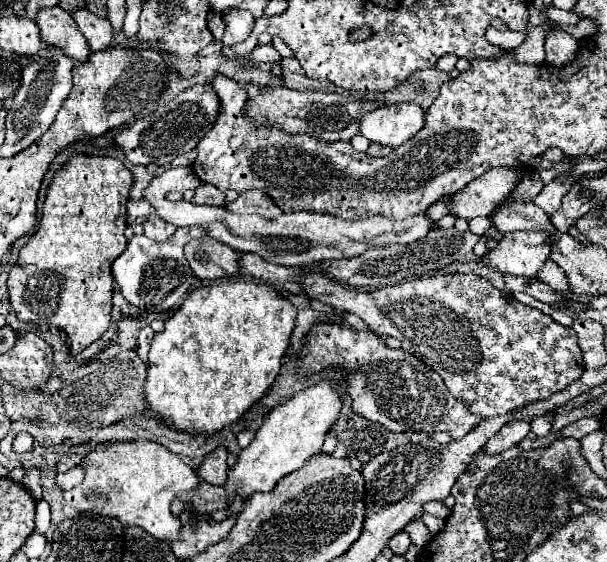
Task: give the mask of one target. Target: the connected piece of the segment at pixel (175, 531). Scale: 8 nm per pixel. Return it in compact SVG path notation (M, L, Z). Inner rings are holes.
M139 439L125 443L105 443L93 449L81 465L85 467L83 483L63 493L71 507L117 517L125 525L137 525L145 529L155 539L177 541L181 537L183 523L171 513L171 503L181 493L195 491L199 487L199 477L179 459L179 455L167 451L155 441Z

